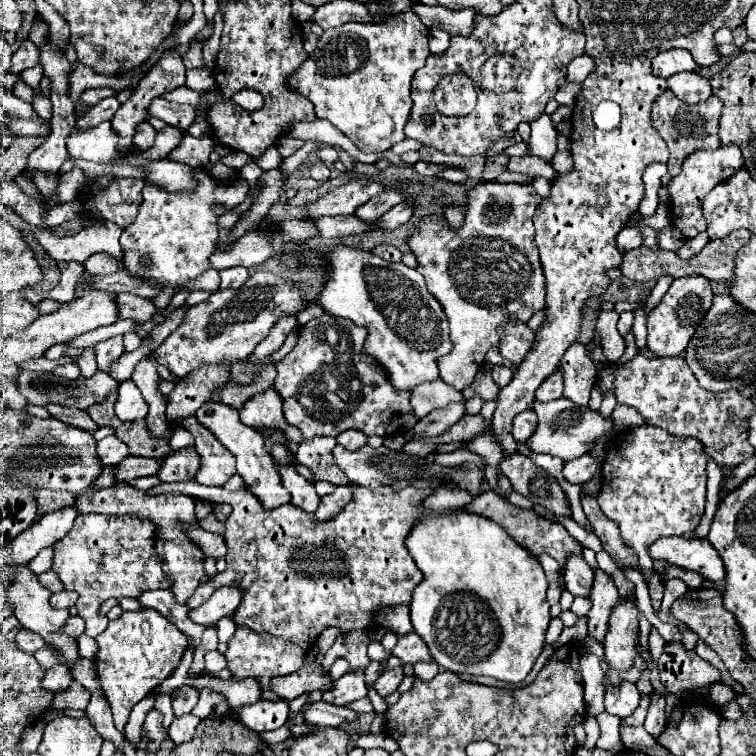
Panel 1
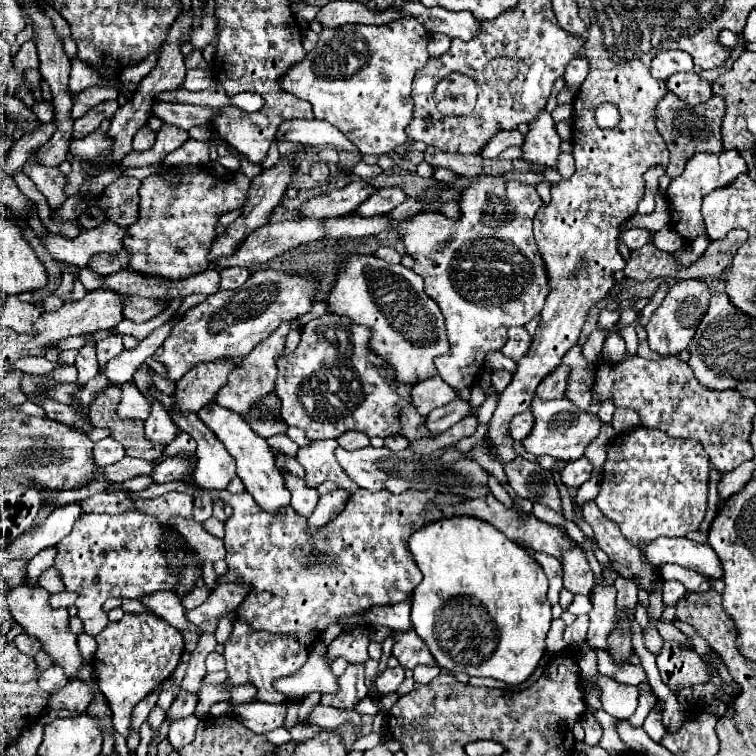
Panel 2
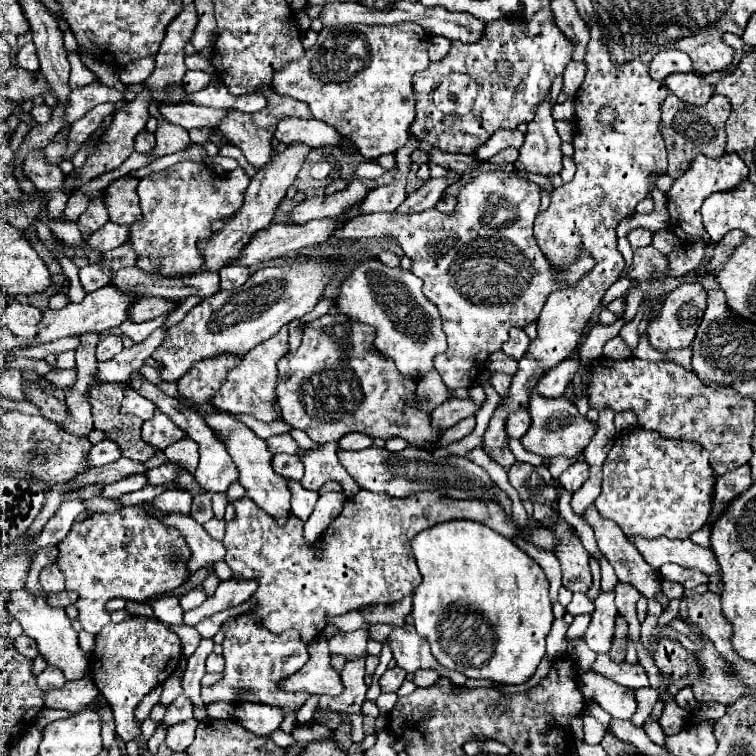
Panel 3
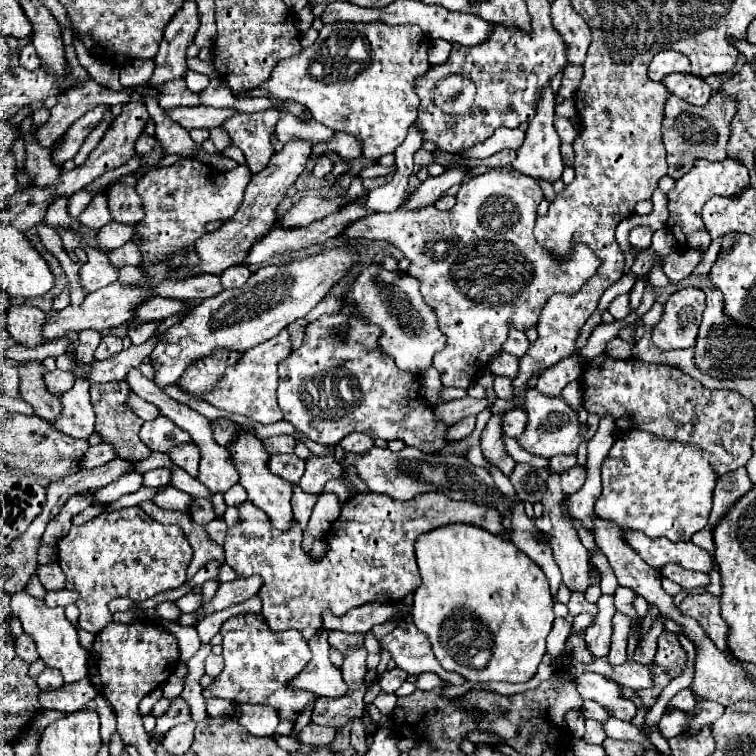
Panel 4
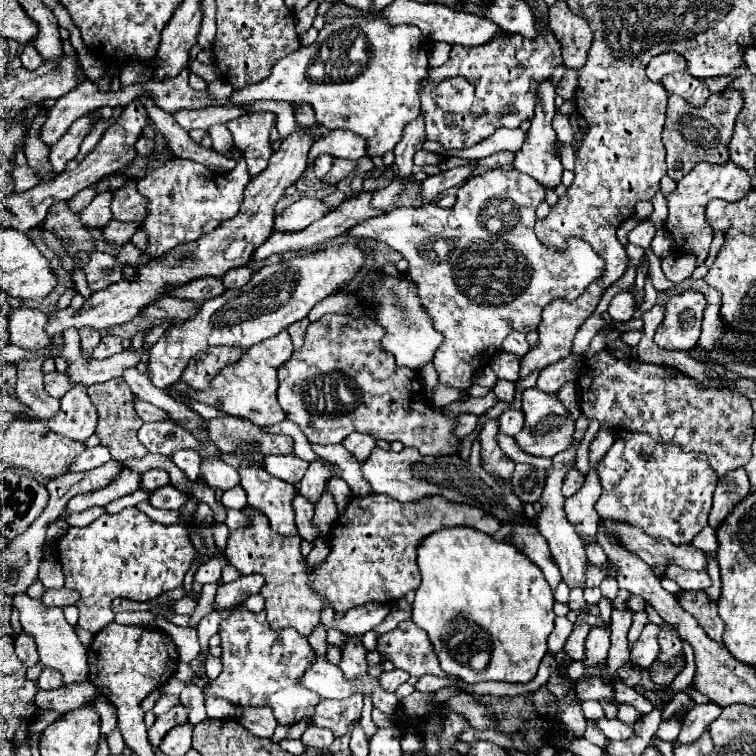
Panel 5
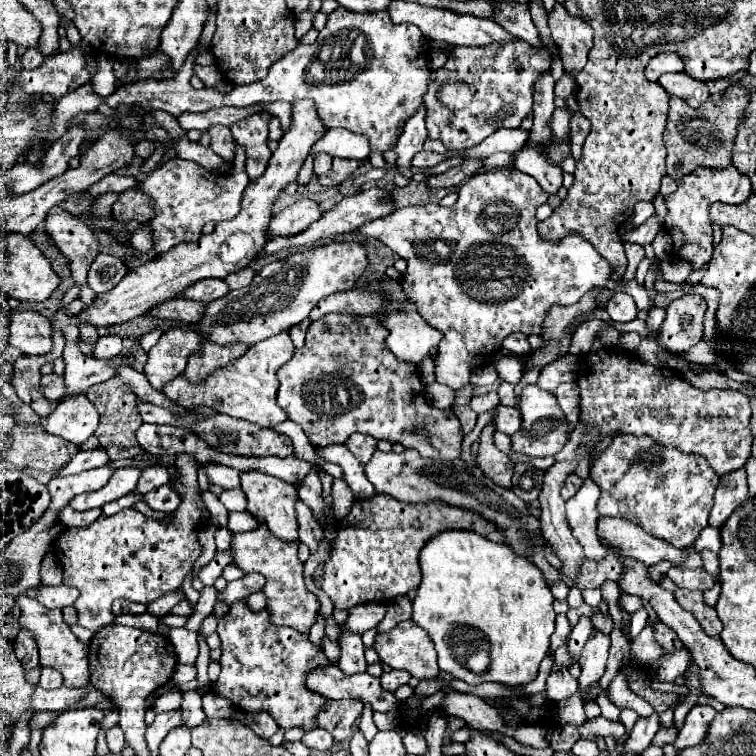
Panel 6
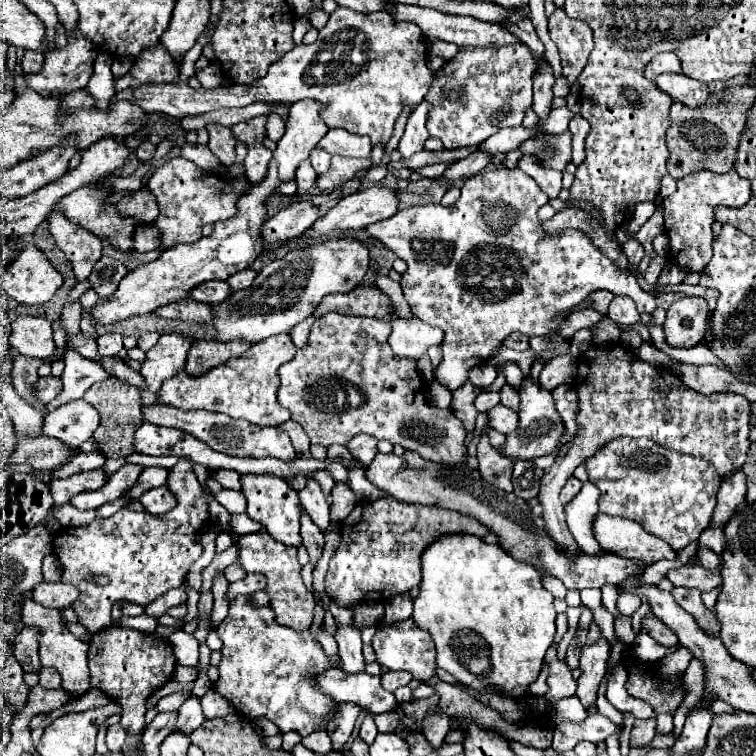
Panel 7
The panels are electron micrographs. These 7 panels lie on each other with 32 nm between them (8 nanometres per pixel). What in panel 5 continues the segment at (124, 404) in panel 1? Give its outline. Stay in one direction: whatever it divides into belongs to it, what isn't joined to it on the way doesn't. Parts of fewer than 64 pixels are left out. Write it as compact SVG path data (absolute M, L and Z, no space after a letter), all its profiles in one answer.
M134 398L134 408L136 408L136 414L144 420L144 422L156 422L156 420L168 420L166 412L162 412L160 408L152 406L152 404L144 404L142 400L136 400Z

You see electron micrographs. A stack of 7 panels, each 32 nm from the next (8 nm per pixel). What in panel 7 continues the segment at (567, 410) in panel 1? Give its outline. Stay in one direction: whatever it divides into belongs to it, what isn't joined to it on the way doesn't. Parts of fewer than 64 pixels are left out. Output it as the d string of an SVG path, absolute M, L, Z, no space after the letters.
M524 380L520 390L520 426L516 432L508 434L508 442L504 448L506 456L514 456L520 460L532 460L538 456L554 454L556 448L560 448L562 434L564 434L564 422L556 410L556 402L548 390L542 390L538 382Z

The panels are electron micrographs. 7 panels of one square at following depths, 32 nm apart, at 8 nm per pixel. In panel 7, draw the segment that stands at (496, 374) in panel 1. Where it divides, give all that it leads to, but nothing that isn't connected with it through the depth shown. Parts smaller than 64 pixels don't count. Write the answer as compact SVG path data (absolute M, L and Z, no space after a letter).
M504 384L504 386L500 388L500 398L502 398L502 404L504 404L504 406L508 406L508 408L512 408L512 410L518 410L520 398L518 398L516 390L514 390L510 384Z

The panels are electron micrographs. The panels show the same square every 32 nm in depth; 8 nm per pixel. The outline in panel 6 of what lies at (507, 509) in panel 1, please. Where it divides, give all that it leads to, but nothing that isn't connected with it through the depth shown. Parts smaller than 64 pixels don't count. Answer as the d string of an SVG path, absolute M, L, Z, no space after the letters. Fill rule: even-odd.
M388 494L356 500L348 516L336 524L336 540L332 554L324 564L320 590L324 590L334 608L340 610L350 610L364 602L390 602L404 596L420 584L420 548L428 538L432 538L432 534L446 528L466 528L488 536L496 530L496 524L486 522L472 510L440 504L440 500L432 500L430 504L404 504ZM258 520L258 528L248 530L248 532L234 532L232 542L232 562L244 572L260 572L266 578L266 586L262 588L270 612L270 620L274 626L290 626L302 634L308 634L310 628L316 622L318 610L320 610L320 600L318 596L310 594L310 590L304 584L304 564L298 560L298 542L288 544L284 540L276 540L268 528L264 528L264 522Z

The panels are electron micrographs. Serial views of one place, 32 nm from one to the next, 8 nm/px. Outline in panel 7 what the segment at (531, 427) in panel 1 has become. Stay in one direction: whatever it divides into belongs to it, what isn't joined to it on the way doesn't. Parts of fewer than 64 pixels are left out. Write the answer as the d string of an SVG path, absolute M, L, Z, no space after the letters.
M502 404L494 406L492 410L488 410L488 426L502 432L502 434L508 434L508 432L514 432L516 430L516 424L518 424L518 412L514 412L512 408L506 408Z

